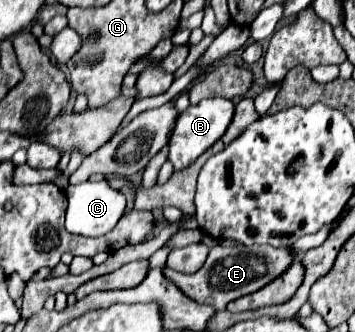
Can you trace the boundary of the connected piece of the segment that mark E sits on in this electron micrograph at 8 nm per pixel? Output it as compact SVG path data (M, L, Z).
M240 245L240 247L214 247L206 259L206 263L196 273L178 273L166 269L166 277L174 281L190 299L198 303L214 305L218 311L224 311L226 305L238 297L254 293L266 287L270 281L278 279L298 257L290 247L270 247L270 245Z

